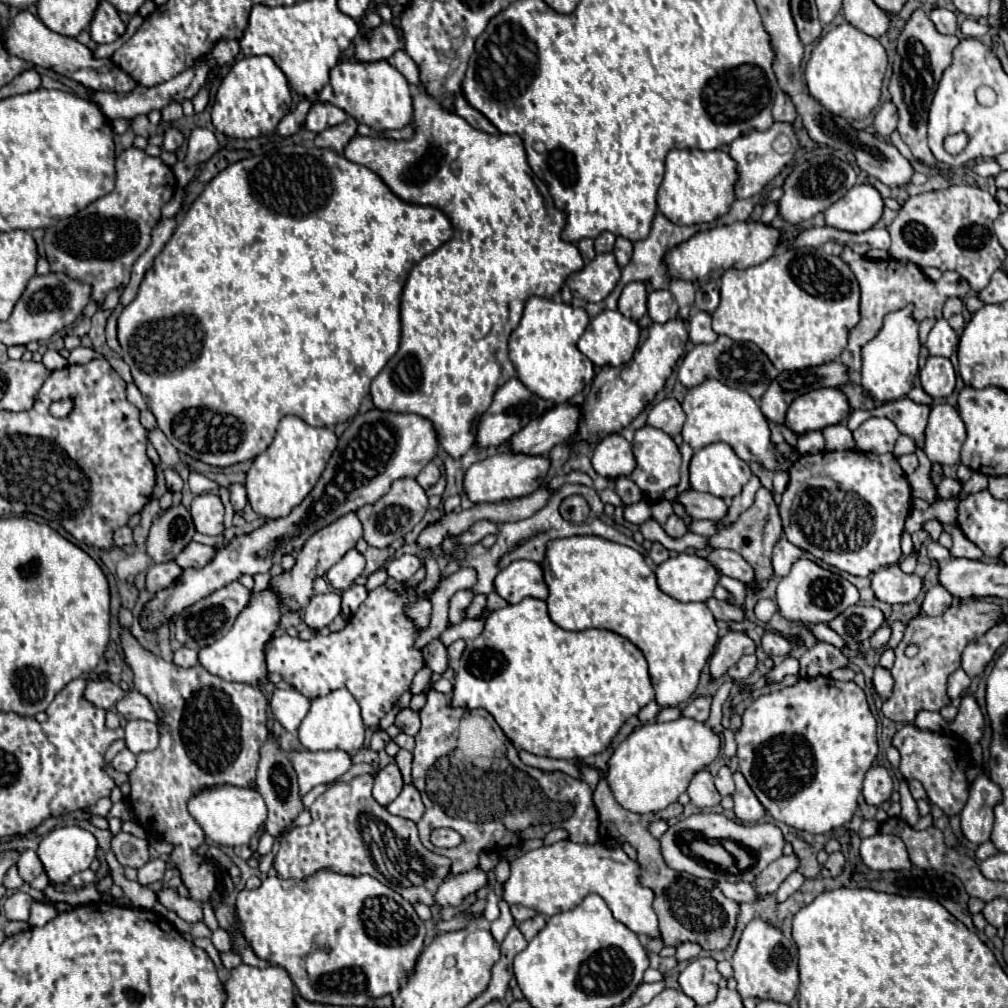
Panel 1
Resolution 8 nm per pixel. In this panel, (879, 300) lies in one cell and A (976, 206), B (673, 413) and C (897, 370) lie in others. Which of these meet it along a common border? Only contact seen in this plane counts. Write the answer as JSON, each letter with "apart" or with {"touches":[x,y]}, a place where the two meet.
{"A":{"touches":[962,276]},"B":"apart","C":{"touches":[881,326]}}

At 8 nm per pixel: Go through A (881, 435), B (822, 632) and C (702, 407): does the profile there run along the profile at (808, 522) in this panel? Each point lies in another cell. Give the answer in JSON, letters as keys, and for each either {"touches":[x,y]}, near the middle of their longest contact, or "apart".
{"A":{"touches":[874,453]},"B":"apart","C":{"touches":[791,464]}}

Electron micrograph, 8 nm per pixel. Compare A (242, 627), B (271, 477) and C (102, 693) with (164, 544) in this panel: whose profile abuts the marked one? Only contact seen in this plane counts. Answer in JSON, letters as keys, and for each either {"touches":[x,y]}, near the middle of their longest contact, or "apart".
{"A":"apart","B":"apart","C":"apart"}

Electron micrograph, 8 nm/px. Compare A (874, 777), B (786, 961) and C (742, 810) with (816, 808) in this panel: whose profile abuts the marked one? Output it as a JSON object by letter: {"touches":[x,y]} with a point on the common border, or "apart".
{"A":{"touches":[864,777]},"B":"apart","C":{"touches":[753,792]}}

